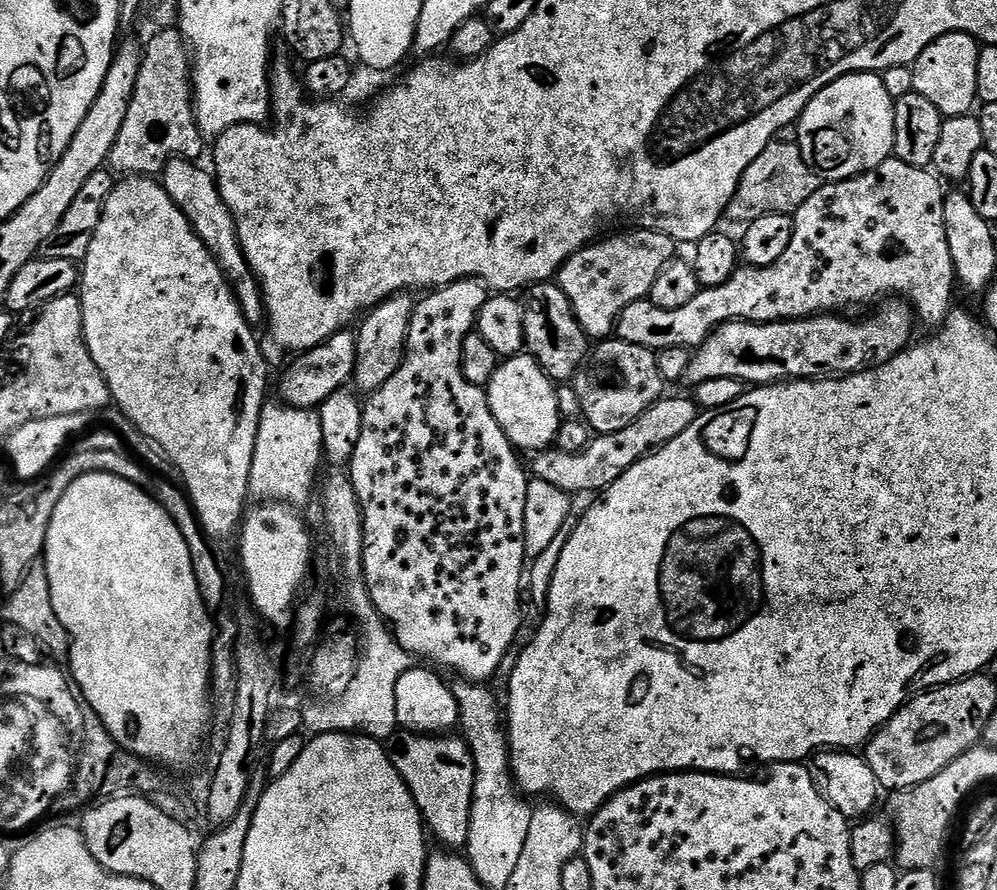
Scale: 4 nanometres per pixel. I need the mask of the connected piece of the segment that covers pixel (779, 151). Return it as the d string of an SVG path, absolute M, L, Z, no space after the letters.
M773 142L750 162L738 182L738 190L728 203L727 219L747 222L757 220L766 214L795 213L796 209L820 188L822 177L812 165L806 163L800 153L799 143Z

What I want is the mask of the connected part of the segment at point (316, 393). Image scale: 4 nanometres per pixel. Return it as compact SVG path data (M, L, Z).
M341 330L334 333L328 340L323 340L317 348L310 348L306 352L299 353L296 360L284 372L280 380L280 396L287 407L319 409L330 394L341 391L344 384L356 375L356 332Z

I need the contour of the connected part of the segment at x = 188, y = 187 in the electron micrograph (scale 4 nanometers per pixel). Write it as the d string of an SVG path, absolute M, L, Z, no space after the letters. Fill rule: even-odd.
M173 158L168 161L162 173L162 183L166 194L174 198L178 210L186 214L186 218L192 224L192 229L202 238L202 242L214 254L214 258L220 264L220 269L229 281L234 282L236 300L240 303L240 309L244 311L244 316L248 323L256 326L260 320L265 319L264 295L260 293L260 282L253 276L250 266L244 257L244 251L240 245L240 239L236 233L236 223L226 206L222 202L220 191L216 185L213 173L204 168L199 168L199 163L185 160L183 158Z

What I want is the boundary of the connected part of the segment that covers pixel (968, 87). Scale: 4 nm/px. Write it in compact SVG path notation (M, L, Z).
M951 32L926 46L922 54L911 65L914 74L912 90L930 98L934 106L945 116L967 116L977 107L976 87L978 86L978 54L981 45L965 32Z

